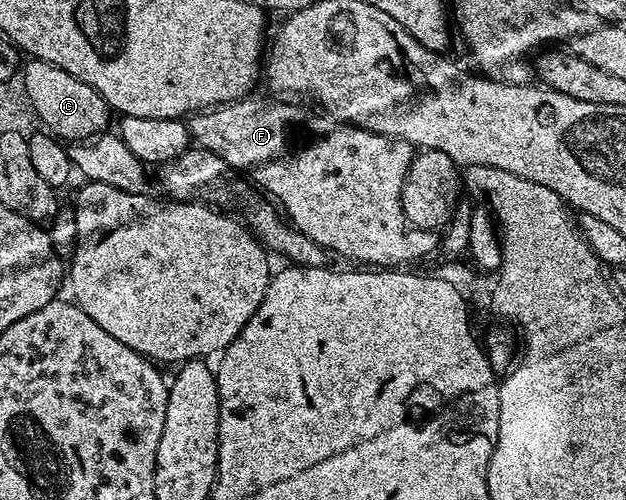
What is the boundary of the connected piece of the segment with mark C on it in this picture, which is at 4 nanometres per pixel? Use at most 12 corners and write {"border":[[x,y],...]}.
{"border":[[22,67],[25,98],[55,138],[79,144],[113,117],[89,84]]}

